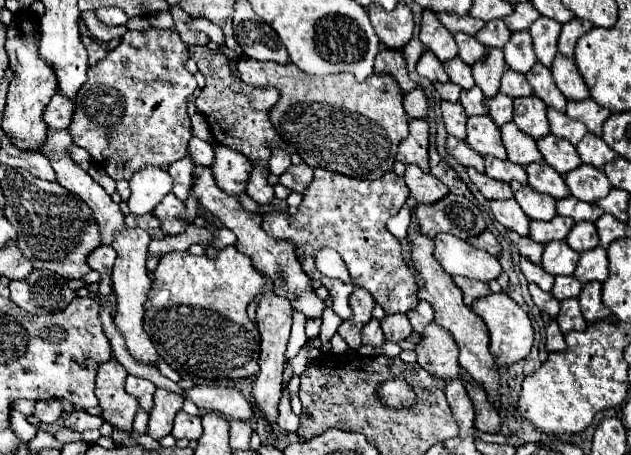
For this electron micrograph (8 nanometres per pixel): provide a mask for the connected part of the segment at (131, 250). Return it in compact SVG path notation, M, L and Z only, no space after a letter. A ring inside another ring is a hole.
M126 228L124 232L116 234L116 242L112 244L112 248L114 248L116 254L118 254L116 264L114 264L114 272L112 272L114 294L116 294L114 322L116 322L116 328L120 330L120 334L124 336L124 342L126 342L128 352L130 352L138 362L142 362L142 364L156 364L156 362L158 362L158 352L156 352L152 340L148 338L148 334L144 334L144 328L142 328L144 302L146 302L148 286L150 286L150 278L146 276L148 242L150 242L148 232L146 232L146 230L140 230L140 228Z

